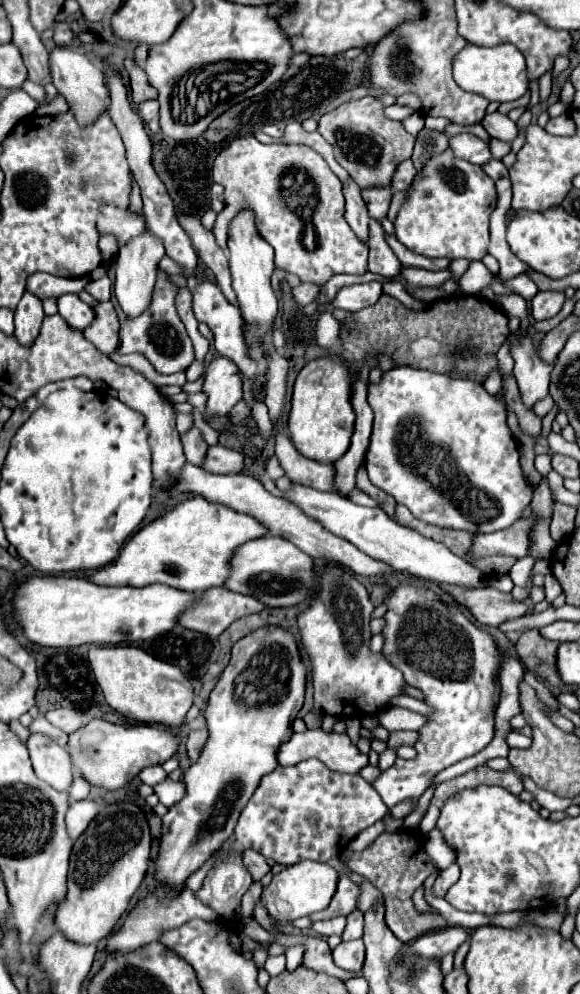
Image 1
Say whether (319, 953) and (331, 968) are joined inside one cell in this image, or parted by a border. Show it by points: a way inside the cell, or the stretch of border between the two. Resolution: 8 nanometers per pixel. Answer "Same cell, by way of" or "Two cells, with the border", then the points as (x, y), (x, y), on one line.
Same cell, by way of (323, 961)

